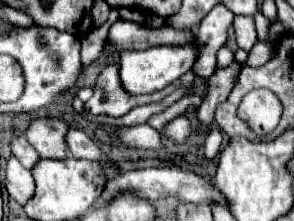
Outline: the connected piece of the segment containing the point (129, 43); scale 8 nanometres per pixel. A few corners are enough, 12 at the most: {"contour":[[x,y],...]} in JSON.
{"contour":[[117,19],[105,51],[143,51],[193,41],[191,29]]}

